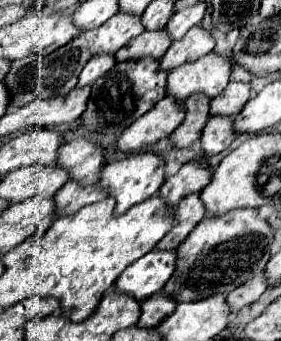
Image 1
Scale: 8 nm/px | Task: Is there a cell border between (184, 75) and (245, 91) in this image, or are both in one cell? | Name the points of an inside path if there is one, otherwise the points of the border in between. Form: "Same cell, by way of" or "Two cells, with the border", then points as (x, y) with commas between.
Two cells, with the border (210, 99), (216, 98), (219, 94), (221, 94), (221, 92), (223, 92), (223, 90), (227, 87), (227, 84), (229, 84), (230, 81)

